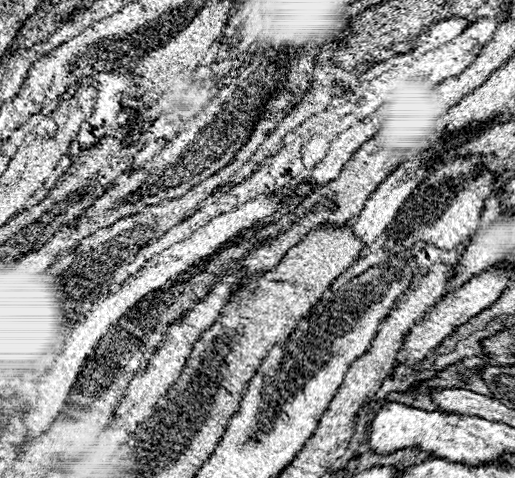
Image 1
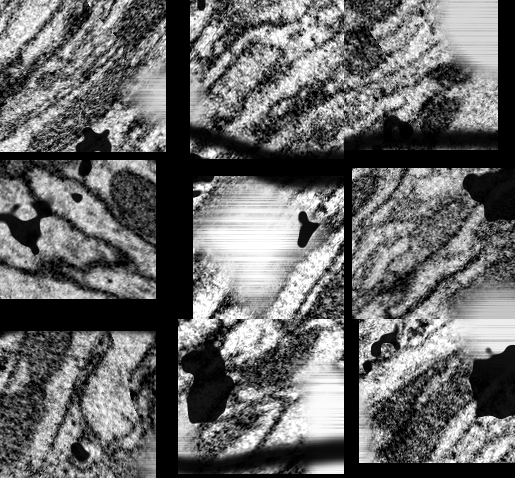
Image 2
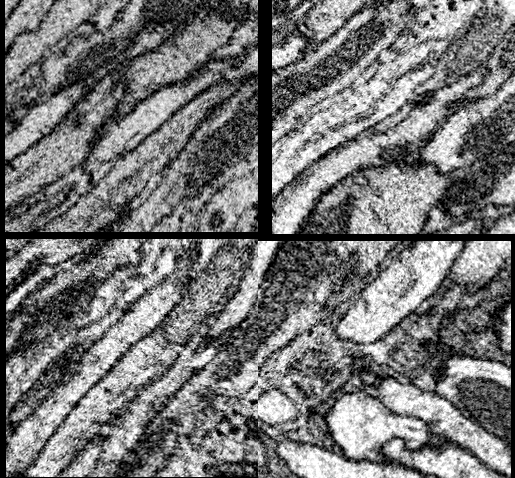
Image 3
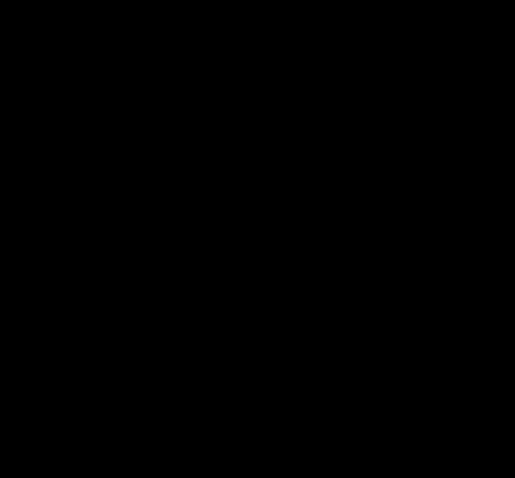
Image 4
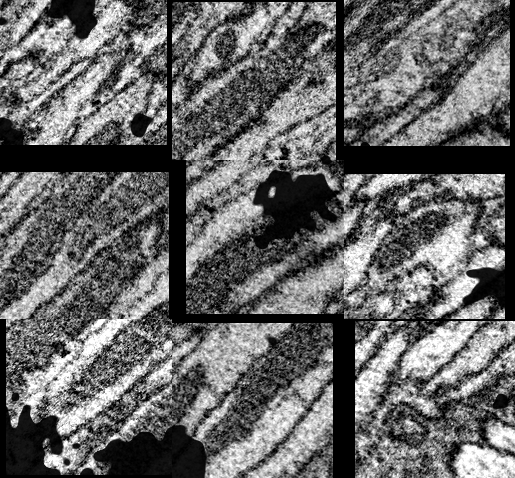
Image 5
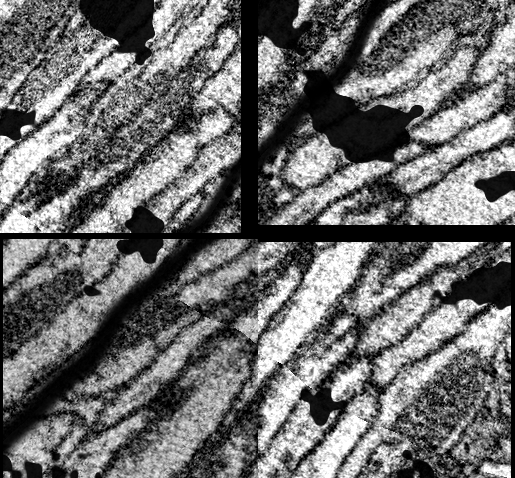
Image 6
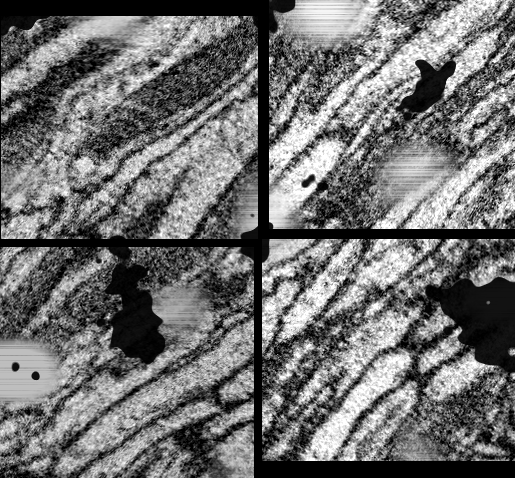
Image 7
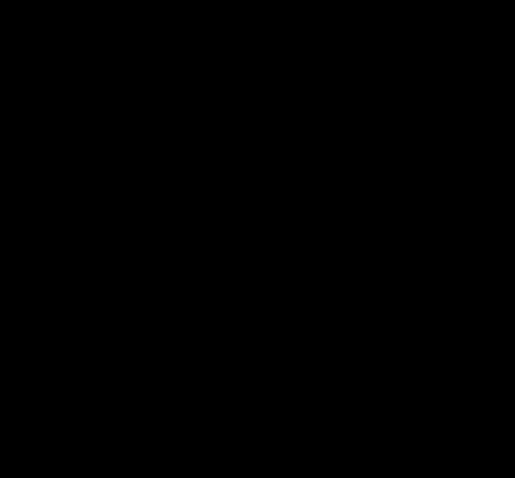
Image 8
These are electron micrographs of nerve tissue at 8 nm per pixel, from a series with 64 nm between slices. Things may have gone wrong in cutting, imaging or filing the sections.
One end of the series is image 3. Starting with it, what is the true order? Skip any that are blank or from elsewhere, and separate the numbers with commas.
3, 2, 1, 5, 7, 6

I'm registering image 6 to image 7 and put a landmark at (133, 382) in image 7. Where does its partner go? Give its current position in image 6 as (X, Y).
(365, 99)

